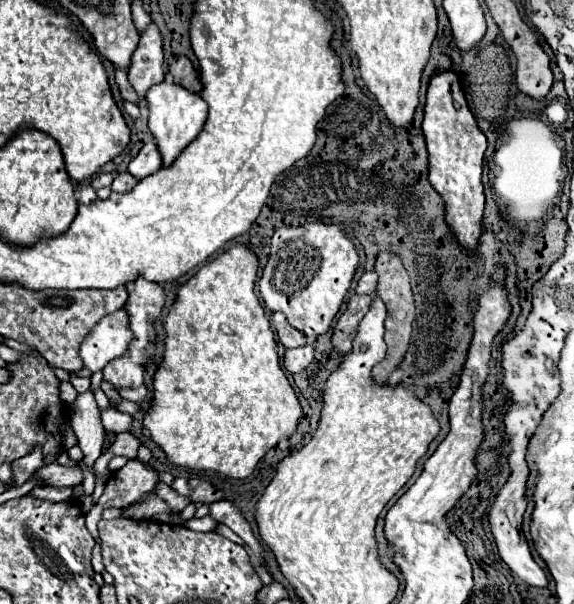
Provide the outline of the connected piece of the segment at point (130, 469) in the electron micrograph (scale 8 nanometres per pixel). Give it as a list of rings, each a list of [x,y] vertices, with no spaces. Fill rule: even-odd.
[[[129,460],[121,470],[113,472],[97,506],[85,516],[94,540],[101,544],[97,527],[105,508],[129,508],[137,502],[143,502],[149,494],[155,494],[159,482],[161,478],[157,472],[139,460]]]

